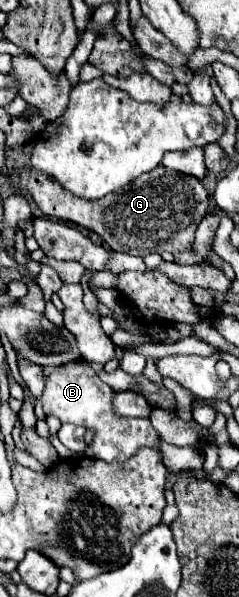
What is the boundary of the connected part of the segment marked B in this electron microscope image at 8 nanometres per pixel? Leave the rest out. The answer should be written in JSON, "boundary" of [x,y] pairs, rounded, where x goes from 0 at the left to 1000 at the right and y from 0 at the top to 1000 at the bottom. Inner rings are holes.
{"boundary":[[[318,603],[243,613],[209,630],[192,630],[192,650],[176,657],[176,683],[192,697],[234,697],[259,710],[301,707],[351,714],[360,720],[393,724],[385,747],[368,760],[418,767],[452,777],[527,774],[594,750],[644,750],[669,757],[669,727],[644,720],[619,700],[527,700],[477,690],[477,653],[435,643],[410,626],[368,613],[360,603]]]}

